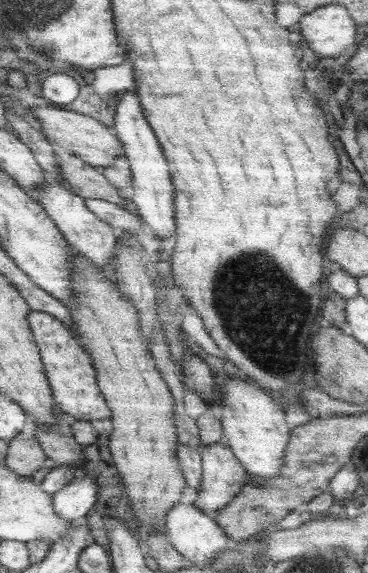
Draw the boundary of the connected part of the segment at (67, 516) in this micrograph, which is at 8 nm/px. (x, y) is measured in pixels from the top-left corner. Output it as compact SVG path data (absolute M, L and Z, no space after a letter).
M85 475L73 479L59 493L51 495L53 513L63 521L79 521L83 519L97 501L97 487Z

